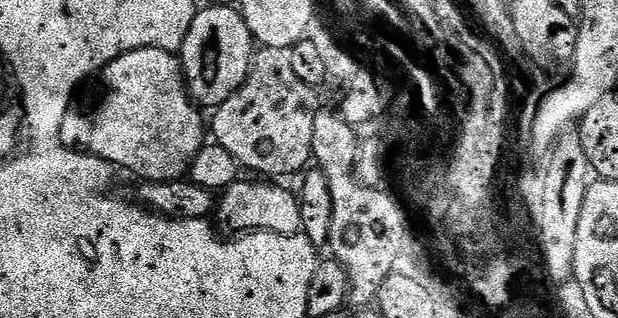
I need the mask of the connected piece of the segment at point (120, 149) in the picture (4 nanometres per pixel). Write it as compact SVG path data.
M138 49L121 55L102 70L103 98L95 109L87 129L79 133L79 141L90 156L107 162L108 166L120 165L131 173L149 181L178 181L191 172L192 162L203 149L209 129L205 124L200 106L187 91L187 78L183 62L178 56L164 49Z

